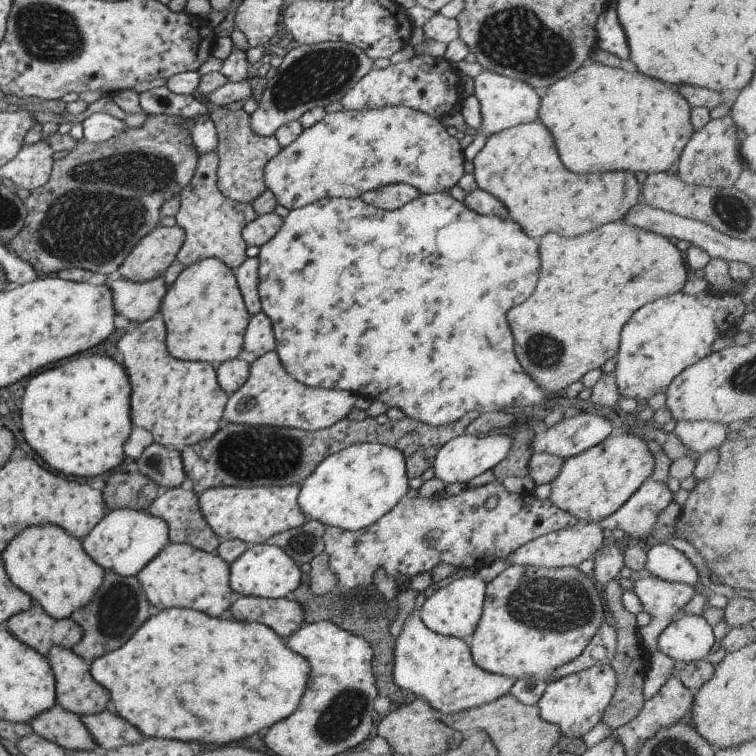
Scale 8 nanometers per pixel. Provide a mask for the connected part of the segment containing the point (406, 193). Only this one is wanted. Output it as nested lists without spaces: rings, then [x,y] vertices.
[[[391,184],[380,187],[368,192],[363,192],[358,197],[363,204],[369,204],[372,208],[391,211],[407,204],[411,200],[415,200],[419,196],[413,186],[409,184]]]

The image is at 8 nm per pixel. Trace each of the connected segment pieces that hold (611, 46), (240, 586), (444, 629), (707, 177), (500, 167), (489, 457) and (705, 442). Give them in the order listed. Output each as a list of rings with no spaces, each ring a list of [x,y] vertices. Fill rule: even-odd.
[[[606,2],[606,6],[597,16],[597,21],[593,26],[595,30],[595,47],[609,52],[621,60],[629,58],[625,34],[616,18],[615,4]]]
[[[265,543],[248,545],[241,556],[227,564],[227,570],[229,570],[229,588],[234,596],[266,599],[288,598],[299,586],[302,573],[298,564],[293,562],[282,548]]]
[[[477,575],[463,576],[425,598],[419,608],[423,625],[439,635],[468,640],[481,617],[486,584]]]
[[[730,116],[710,119],[703,128],[694,132],[677,158],[678,178],[687,185],[732,188],[743,166],[737,151],[735,126]]]
[[[537,120],[487,137],[471,164],[477,188],[499,200],[511,220],[531,238],[541,238],[547,232],[561,232],[561,236],[585,234],[605,222],[623,220],[639,201],[640,185],[631,172],[585,176],[567,172],[559,162],[551,134]]]
[[[505,431],[487,434],[487,436],[469,436],[464,434],[451,438],[433,456],[433,462],[431,462],[433,478],[439,479],[445,485],[453,483],[466,484],[475,476],[483,474],[486,470],[491,470],[495,464],[501,462],[505,452],[509,452],[511,442],[512,433]]]
[[[679,420],[672,431],[678,441],[696,456],[716,448],[734,437],[727,427],[710,421]]]

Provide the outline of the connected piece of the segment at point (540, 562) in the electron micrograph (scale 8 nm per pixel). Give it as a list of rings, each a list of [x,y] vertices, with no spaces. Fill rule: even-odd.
[[[577,522],[571,528],[559,530],[535,538],[513,550],[506,560],[509,565],[533,566],[533,568],[569,568],[577,567],[587,558],[594,557],[607,541],[603,538],[602,529],[597,523]]]

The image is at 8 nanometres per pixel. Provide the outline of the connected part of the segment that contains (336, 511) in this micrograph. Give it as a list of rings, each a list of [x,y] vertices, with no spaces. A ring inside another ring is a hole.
[[[355,443],[325,456],[301,480],[299,494],[297,494],[297,508],[307,520],[317,520],[326,527],[341,528],[341,530],[355,531],[368,528],[384,516],[395,504],[402,500],[409,490],[407,476],[405,476],[405,460],[401,452],[393,447],[379,443]]]

